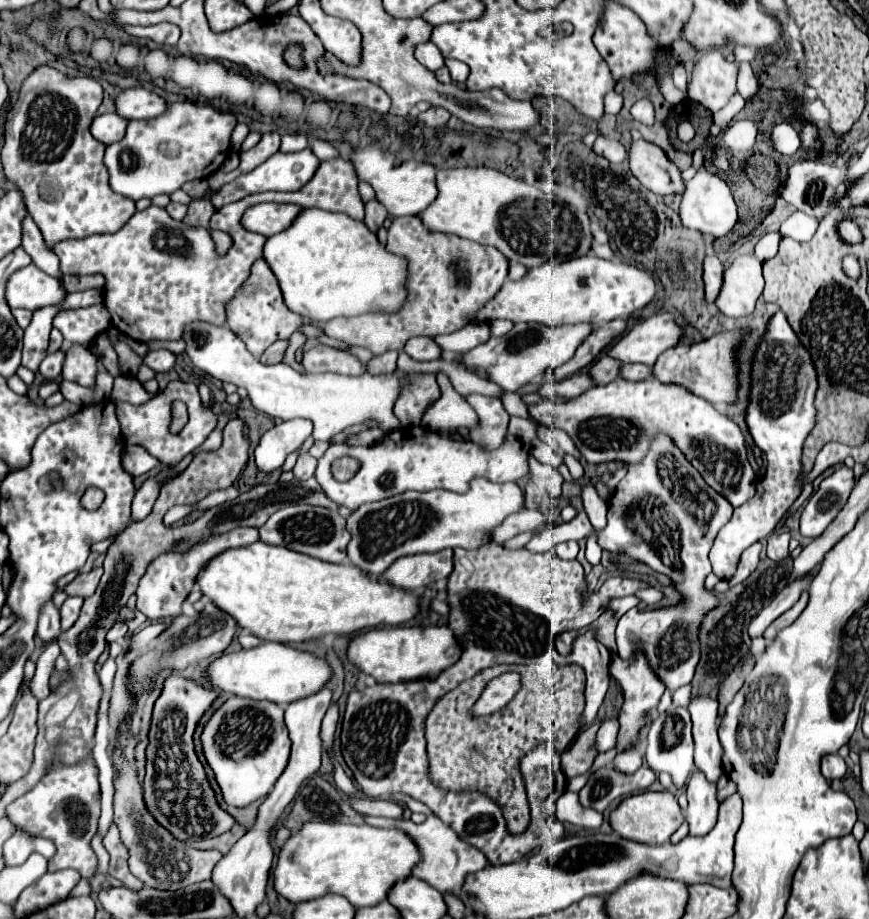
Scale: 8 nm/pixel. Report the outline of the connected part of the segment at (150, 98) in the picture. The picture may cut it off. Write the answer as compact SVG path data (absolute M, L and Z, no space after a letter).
M131 87L117 95L115 113L127 121L131 119L153 119L165 111L167 103L153 91L143 87Z

